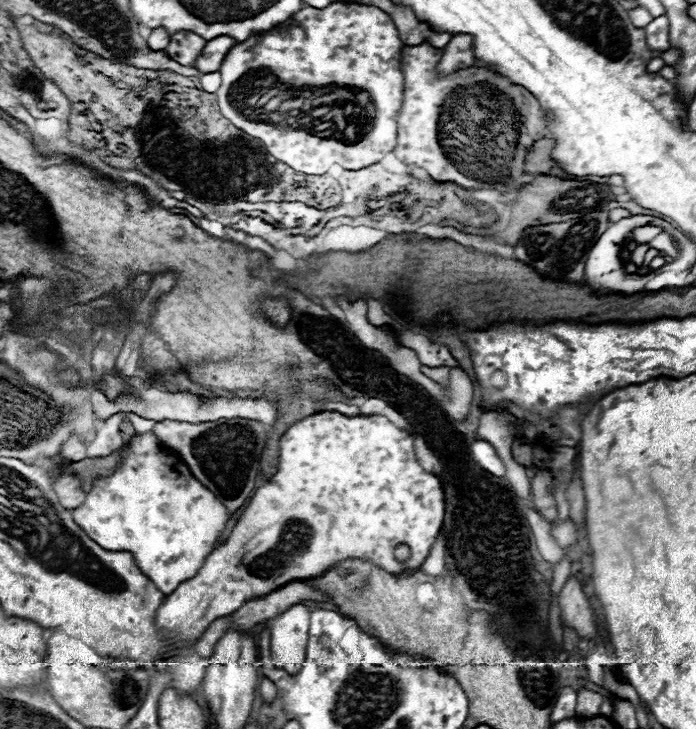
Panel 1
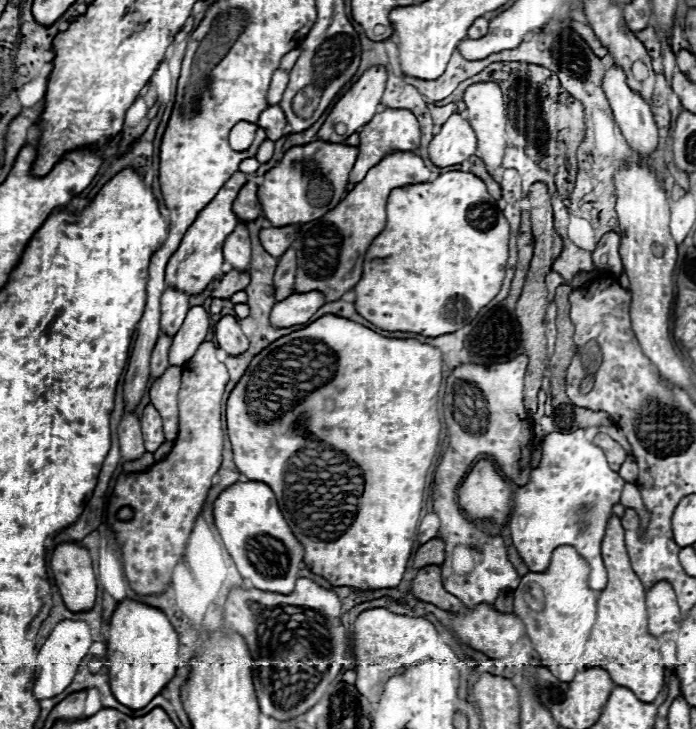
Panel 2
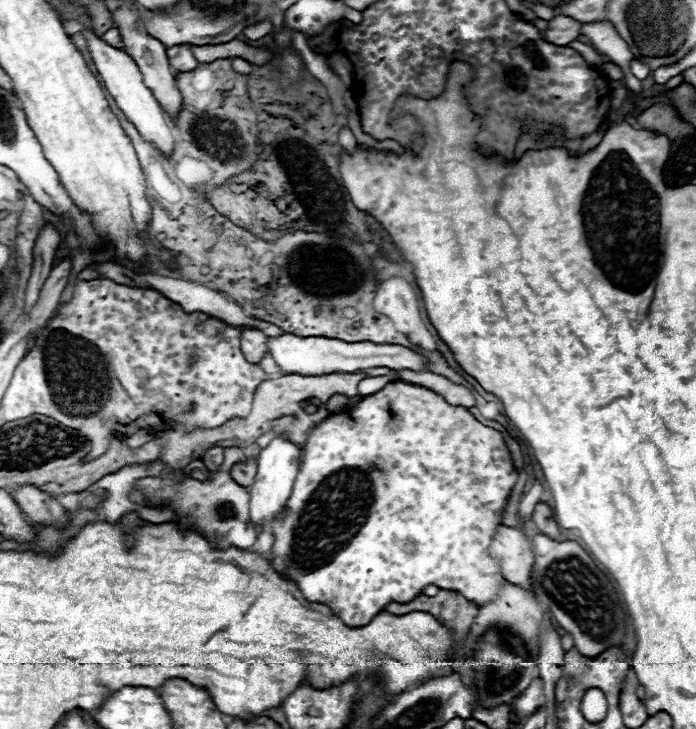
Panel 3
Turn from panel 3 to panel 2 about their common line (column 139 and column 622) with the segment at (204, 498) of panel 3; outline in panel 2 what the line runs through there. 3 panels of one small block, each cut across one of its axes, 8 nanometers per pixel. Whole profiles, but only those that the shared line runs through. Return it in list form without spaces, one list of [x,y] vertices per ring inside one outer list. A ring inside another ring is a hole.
[[[584,430],[550,432],[542,440],[540,466],[532,470],[530,482],[516,488],[510,516],[512,544],[532,572],[544,572],[550,554],[558,546],[574,546],[590,564],[588,584],[594,590],[606,588],[606,568],[600,558],[600,542],[606,532],[612,506],[620,502],[624,480],[610,470],[604,452],[586,440]]]

